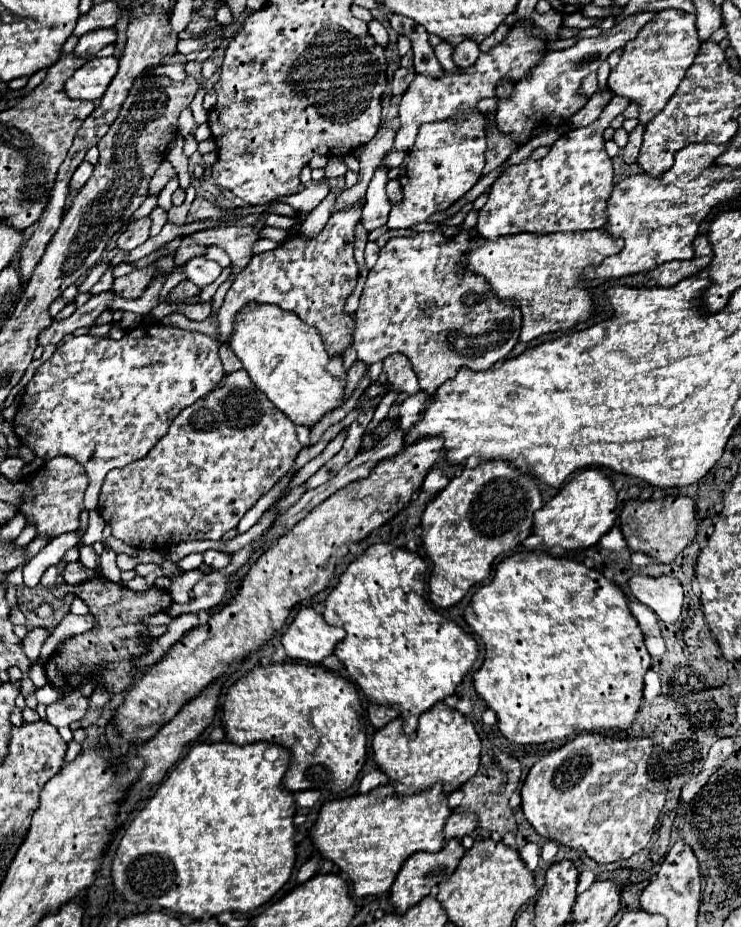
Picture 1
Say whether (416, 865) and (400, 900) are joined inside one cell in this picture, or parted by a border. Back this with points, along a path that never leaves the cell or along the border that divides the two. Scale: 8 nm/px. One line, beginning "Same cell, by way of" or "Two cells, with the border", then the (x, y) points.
Same cell, by way of (399, 885)

